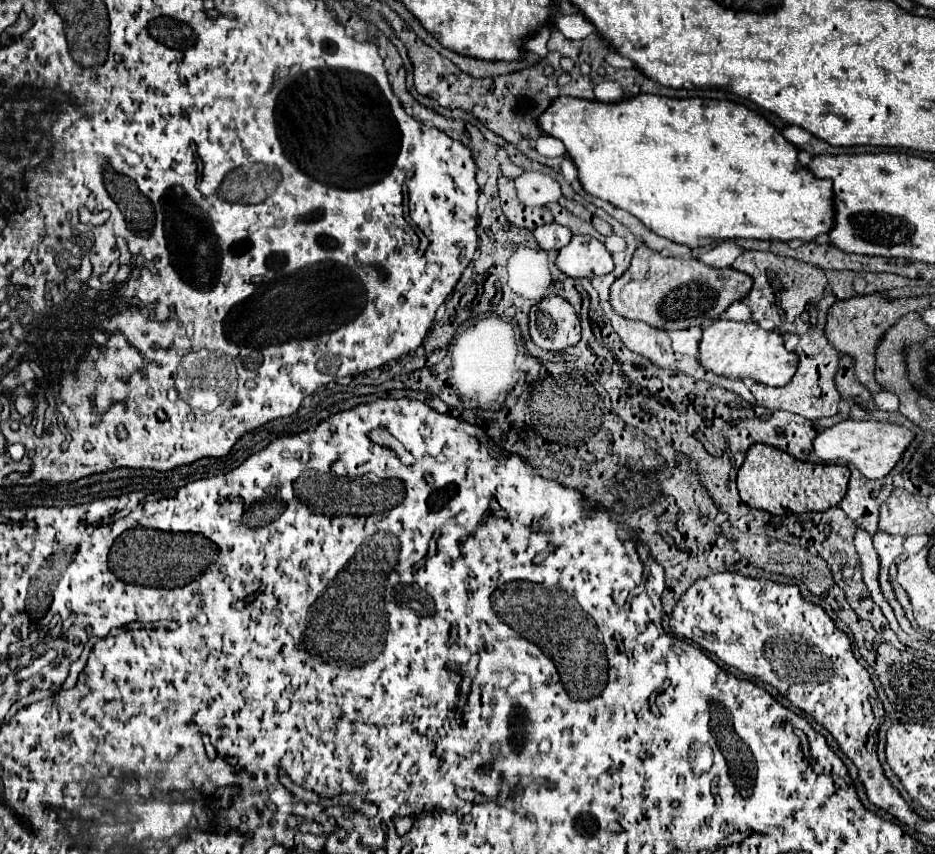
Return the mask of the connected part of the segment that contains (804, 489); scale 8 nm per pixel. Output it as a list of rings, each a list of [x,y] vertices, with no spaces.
[[[755,443],[749,447],[743,465],[737,471],[737,487],[743,503],[755,509],[781,515],[781,507],[789,513],[825,511],[837,505],[847,493],[849,469],[845,465],[823,465],[799,461],[785,451],[777,451],[771,445]]]

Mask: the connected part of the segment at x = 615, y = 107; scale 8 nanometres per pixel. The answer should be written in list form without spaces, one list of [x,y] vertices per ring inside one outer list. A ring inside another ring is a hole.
[[[637,95],[619,103],[559,97],[539,117],[547,135],[561,139],[571,155],[587,193],[613,203],[641,219],[653,233],[689,247],[713,241],[741,239],[733,231],[751,231],[747,237],[769,241],[813,241],[835,225],[831,181],[817,179],[797,159],[799,147],[789,143],[765,117],[733,101],[671,99]]]

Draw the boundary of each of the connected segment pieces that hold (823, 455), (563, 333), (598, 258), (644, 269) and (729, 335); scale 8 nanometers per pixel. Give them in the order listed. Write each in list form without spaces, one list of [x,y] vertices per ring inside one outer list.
[[[847,419],[841,421],[829,429],[823,429],[815,441],[813,449],[817,457],[825,463],[829,461],[851,461],[857,465],[857,469],[867,477],[867,479],[879,479],[885,477],[897,461],[903,457],[907,445],[913,441],[913,431],[907,427],[895,425],[895,423],[881,423],[881,421],[855,421]]]
[[[559,295],[537,301],[529,309],[529,337],[547,351],[563,351],[575,345],[581,339],[581,327],[573,305]]]
[[[573,235],[573,239],[559,251],[557,267],[569,277],[595,277],[613,271],[613,257],[607,247],[589,237]]]
[[[641,245],[635,251],[627,273],[623,273],[623,277],[611,285],[609,301],[621,317],[645,321],[651,327],[671,331],[701,325],[703,319],[719,319],[719,315],[725,313],[731,303],[741,301],[751,291],[751,285],[753,279],[737,269],[715,269],[693,257],[661,257],[657,251]]]
[[[719,319],[703,331],[701,339],[701,365],[717,375],[731,377],[731,379],[745,379],[751,377],[757,383],[765,383],[771,387],[787,385],[797,367],[799,357],[795,351],[785,349],[785,341],[777,331],[765,331],[757,323],[739,323],[729,319]]]

